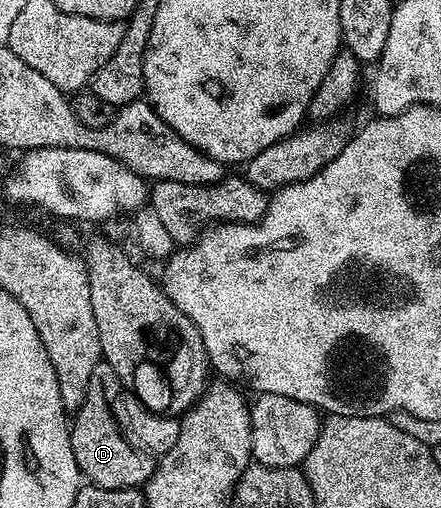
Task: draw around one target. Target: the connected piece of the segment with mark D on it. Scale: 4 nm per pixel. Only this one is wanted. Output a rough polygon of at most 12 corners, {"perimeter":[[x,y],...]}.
{"perimeter":[[98,362],[69,423],[72,456],[87,483],[145,487],[156,462],[124,438]]}

